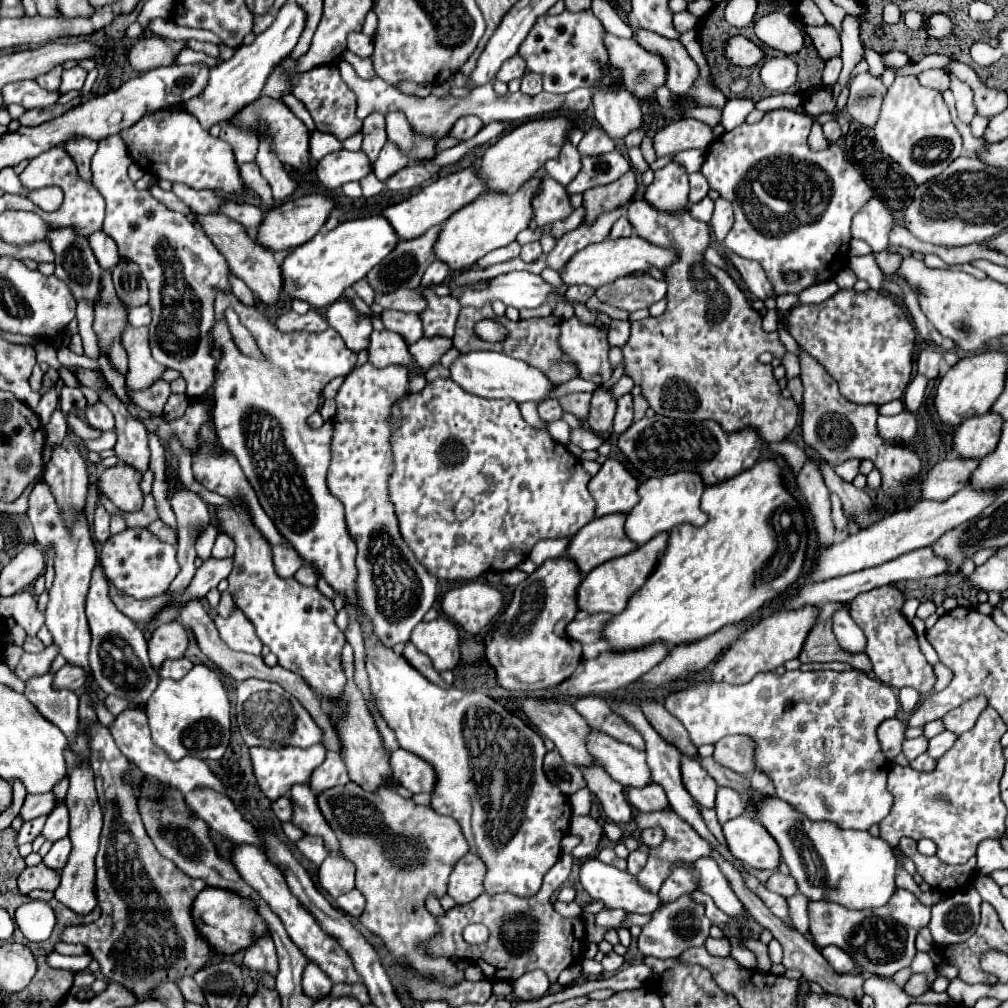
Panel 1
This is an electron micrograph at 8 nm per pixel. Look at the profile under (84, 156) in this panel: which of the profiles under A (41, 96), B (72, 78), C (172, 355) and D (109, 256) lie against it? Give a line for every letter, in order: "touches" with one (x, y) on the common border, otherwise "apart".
A: apart
B: apart
C: touches (91, 161)
D: apart

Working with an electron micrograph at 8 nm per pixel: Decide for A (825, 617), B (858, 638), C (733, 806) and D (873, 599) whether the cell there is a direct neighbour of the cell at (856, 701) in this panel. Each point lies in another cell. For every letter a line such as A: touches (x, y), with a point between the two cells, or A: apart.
A: touches (862, 671)
B: apart
C: apart
D: touches (884, 682)

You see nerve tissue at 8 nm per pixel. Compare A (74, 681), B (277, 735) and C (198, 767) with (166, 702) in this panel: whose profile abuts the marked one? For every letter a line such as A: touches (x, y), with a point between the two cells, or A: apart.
A: apart
B: touches (233, 712)
C: touches (161, 749)

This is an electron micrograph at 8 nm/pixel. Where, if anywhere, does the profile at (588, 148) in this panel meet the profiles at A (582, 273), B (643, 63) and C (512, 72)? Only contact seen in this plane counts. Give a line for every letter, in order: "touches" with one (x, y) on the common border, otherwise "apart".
A: apart
B: apart
C: apart

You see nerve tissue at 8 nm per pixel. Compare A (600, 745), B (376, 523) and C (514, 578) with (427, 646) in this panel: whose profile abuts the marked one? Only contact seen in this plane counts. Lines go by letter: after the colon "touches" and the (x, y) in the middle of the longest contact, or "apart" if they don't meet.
A: apart
B: touches (413, 629)
C: apart

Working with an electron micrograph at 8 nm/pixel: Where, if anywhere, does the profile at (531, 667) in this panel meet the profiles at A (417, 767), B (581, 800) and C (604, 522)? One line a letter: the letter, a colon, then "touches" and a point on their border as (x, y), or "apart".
A: apart
B: apart
C: touches (575, 562)

